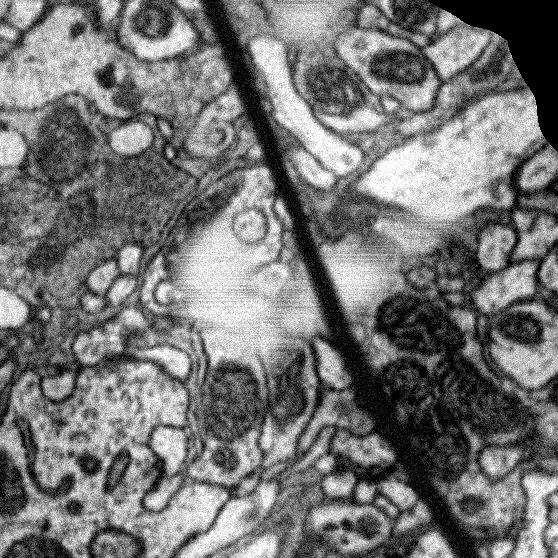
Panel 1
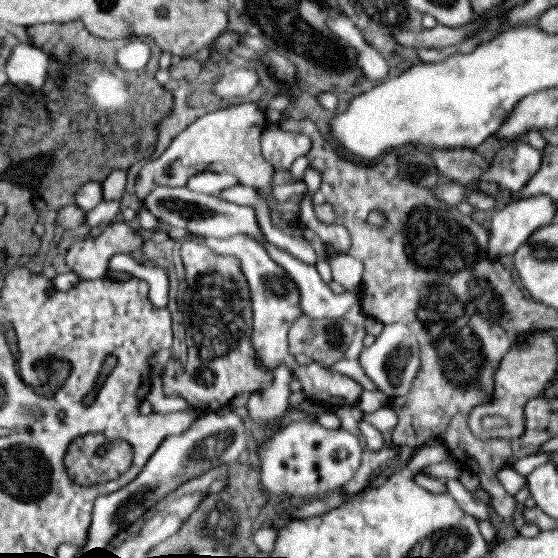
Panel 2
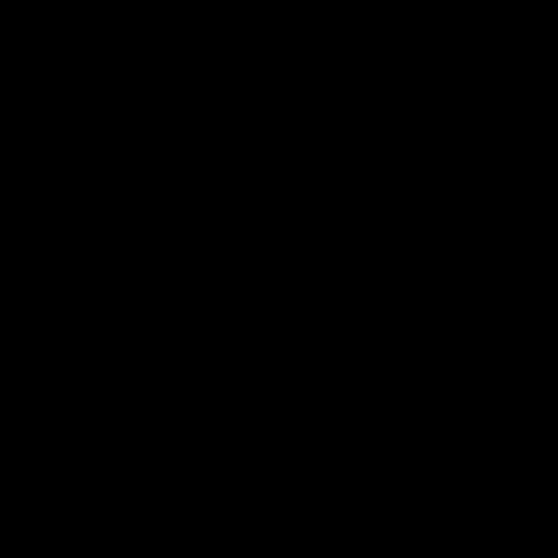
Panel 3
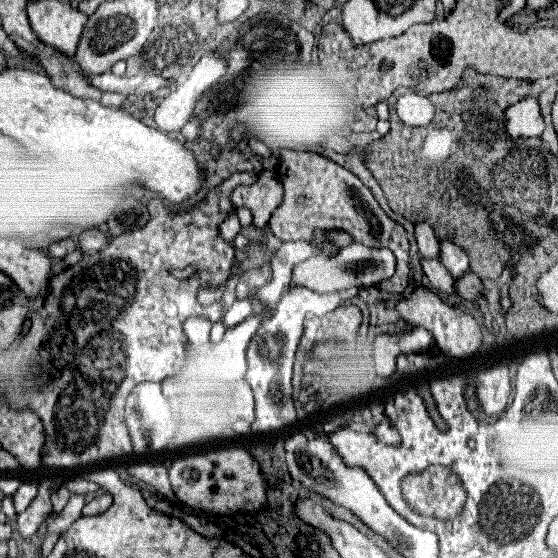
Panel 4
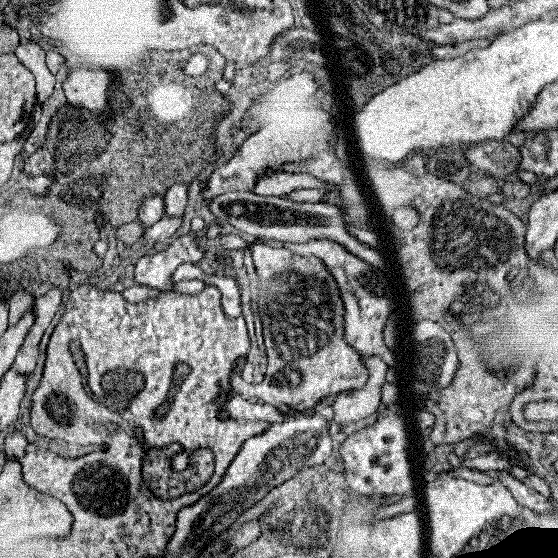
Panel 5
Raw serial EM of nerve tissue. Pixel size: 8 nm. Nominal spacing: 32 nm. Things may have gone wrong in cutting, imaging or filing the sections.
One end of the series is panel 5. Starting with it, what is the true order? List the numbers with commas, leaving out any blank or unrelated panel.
5, 2, 4, 1

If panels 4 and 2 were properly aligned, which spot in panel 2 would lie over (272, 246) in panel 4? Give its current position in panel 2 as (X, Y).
(271, 193)

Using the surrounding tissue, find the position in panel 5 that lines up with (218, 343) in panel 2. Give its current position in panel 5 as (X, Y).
(302, 345)

